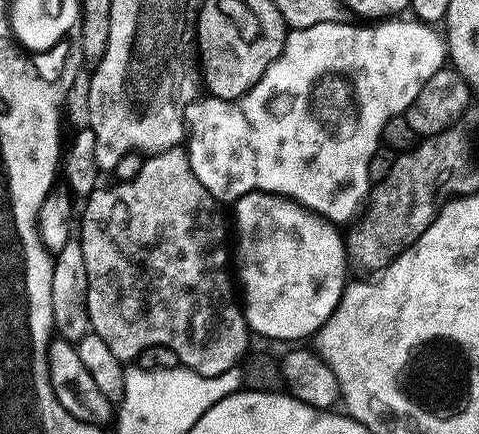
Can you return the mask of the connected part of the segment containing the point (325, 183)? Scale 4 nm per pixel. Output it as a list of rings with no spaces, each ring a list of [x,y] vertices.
[[[393,16],[388,20],[377,20],[372,24],[361,24],[365,26],[352,26],[349,20],[344,22],[328,22],[327,24],[315,24],[311,28],[290,29],[285,36],[285,47],[283,52],[263,72],[263,76],[251,87],[242,98],[226,100],[223,98],[214,98],[204,96],[196,102],[190,101],[185,108],[185,128],[187,131],[187,153],[191,172],[211,192],[211,196],[217,199],[218,203],[229,204],[236,203],[238,198],[245,194],[280,194],[281,197],[296,202],[298,206],[322,217],[330,224],[340,224],[339,222],[352,223],[354,219],[362,213],[366,205],[371,189],[369,180],[369,165],[371,156],[376,152],[378,146],[382,145],[381,133],[387,124],[387,120],[404,115],[405,109],[419,96],[419,88],[435,72],[446,69],[447,66],[447,43],[445,35],[436,25],[420,20],[414,20],[409,16]]]

